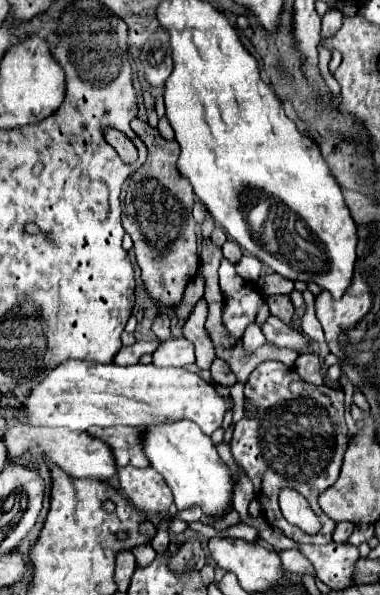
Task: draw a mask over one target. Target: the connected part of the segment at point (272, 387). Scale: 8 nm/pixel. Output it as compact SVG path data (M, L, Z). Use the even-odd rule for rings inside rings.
M267 360L261 362L249 376L247 384L245 384L245 398L257 406L253 416L243 416L233 430L233 440L231 440L231 448L233 448L233 456L237 460L237 464L245 470L245 474L249 476L249 480L253 482L255 488L255 498L263 508L265 520L273 526L283 530L283 534L287 538L299 540L301 544L329 544L331 536L333 536L333 528L335 522L331 518L327 518L323 514L323 510L317 504L317 496L329 488L337 476L339 476L339 468L341 468L341 460L343 454L347 450L347 442L349 442L349 432L347 432L347 424L345 424L345 394L343 390L331 388L331 386L313 386L305 380L299 378L299 374L285 366L283 362L275 362L275 360ZM333 468L333 480L327 478L329 470ZM283 488L293 488L299 494L303 494L309 502L309 506L313 508L313 512L317 514L319 522L321 522L321 530L319 534L311 536L307 532L303 532L301 528L289 524L279 508L279 494Z

